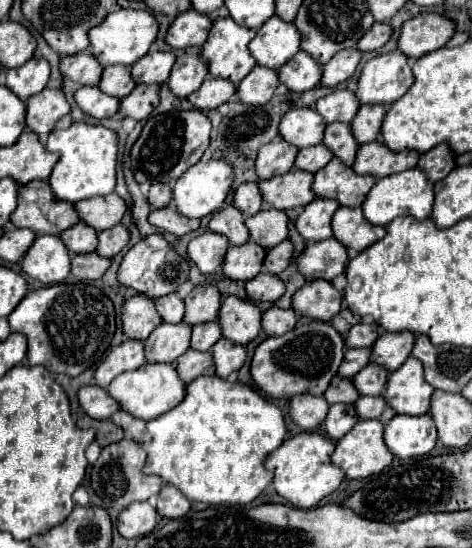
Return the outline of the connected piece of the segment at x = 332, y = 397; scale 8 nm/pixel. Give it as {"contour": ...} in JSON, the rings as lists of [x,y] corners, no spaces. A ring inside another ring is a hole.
{"contour":[[[334,376],[332,378],[332,382],[330,382],[330,386],[326,388],[326,392],[324,392],[324,398],[326,398],[326,402],[332,406],[332,404],[338,404],[338,402],[342,402],[342,404],[352,404],[356,398],[358,398],[358,392],[356,392],[356,388],[352,390],[352,382],[348,380],[348,378],[340,378],[340,376]]]}

